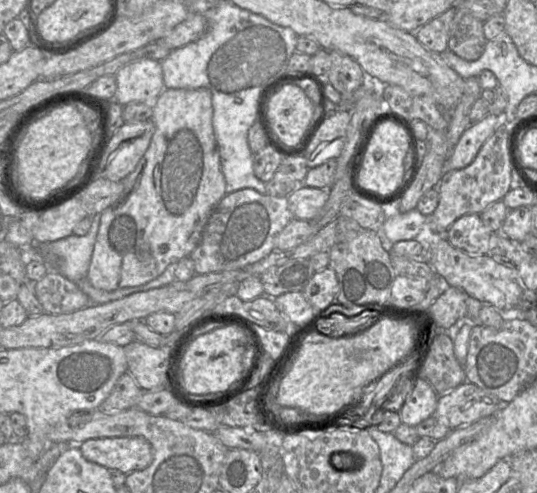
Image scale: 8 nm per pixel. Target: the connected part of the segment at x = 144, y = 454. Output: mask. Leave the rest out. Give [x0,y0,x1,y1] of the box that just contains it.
[72,437,153,475]

